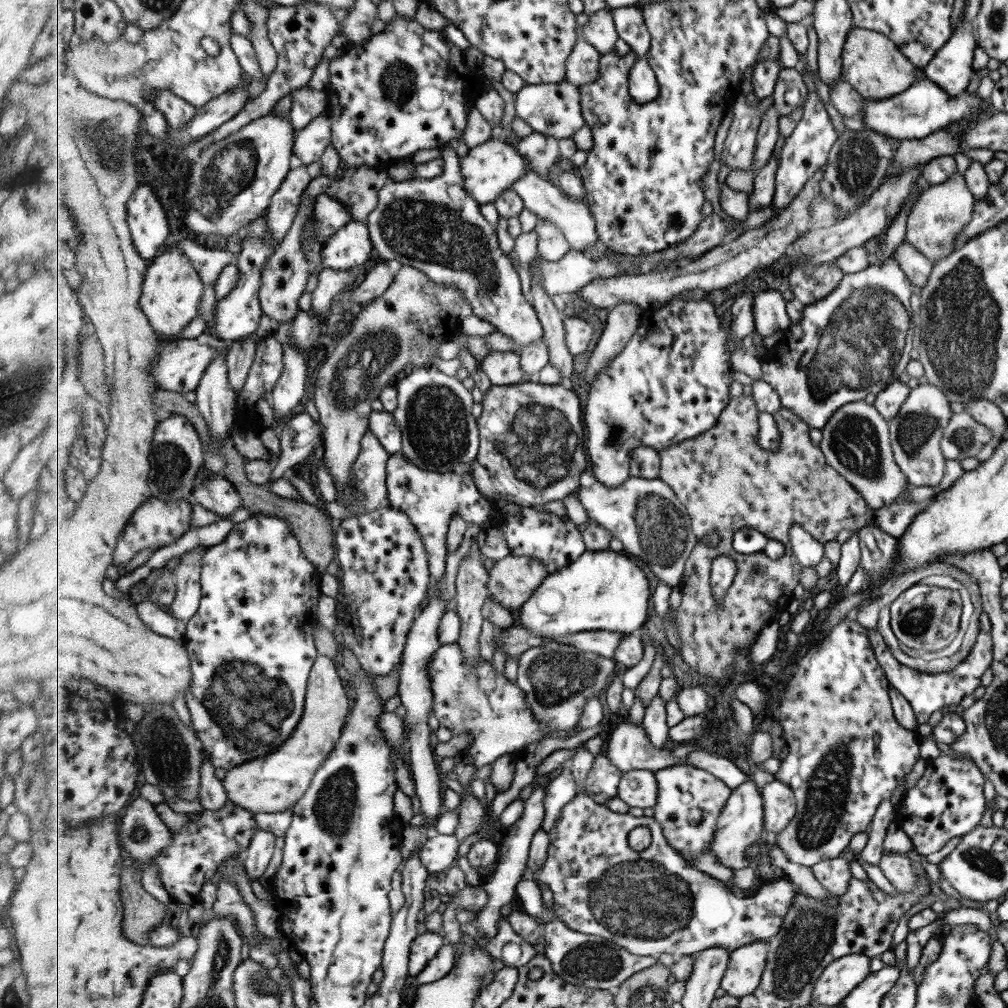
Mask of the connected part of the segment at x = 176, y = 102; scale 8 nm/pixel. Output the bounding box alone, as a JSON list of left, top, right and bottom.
[155,88,198,130]

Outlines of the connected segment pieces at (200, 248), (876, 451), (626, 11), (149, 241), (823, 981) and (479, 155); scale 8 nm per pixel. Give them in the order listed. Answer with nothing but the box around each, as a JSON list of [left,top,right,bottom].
[[176,239,238,286],[819,399,908,509],[613,6,652,58],[129,183,171,259],[814,955,869,1006],[462,139,533,205]]

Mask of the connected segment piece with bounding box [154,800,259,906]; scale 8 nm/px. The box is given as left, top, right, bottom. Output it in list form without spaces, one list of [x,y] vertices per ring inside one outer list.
[[[227,800],[221,810],[202,808],[201,815],[185,814],[189,817],[187,828],[174,832],[172,846],[166,848],[156,858],[154,867],[161,873],[163,884],[175,902],[203,904],[202,888],[211,877],[218,873],[219,867],[232,856],[244,853],[251,839],[259,830],[255,822],[255,812],[251,812]]]

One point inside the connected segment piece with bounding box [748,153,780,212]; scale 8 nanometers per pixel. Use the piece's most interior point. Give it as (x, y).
(764, 189)

